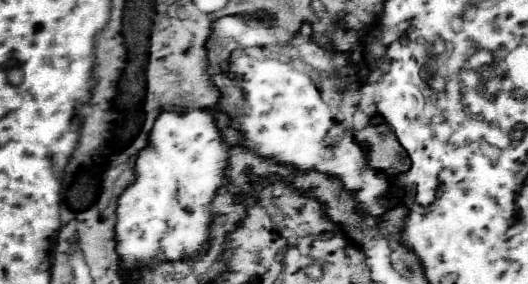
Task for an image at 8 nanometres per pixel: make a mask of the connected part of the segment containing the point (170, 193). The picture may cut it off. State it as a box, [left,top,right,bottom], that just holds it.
[116,109,226,261]

